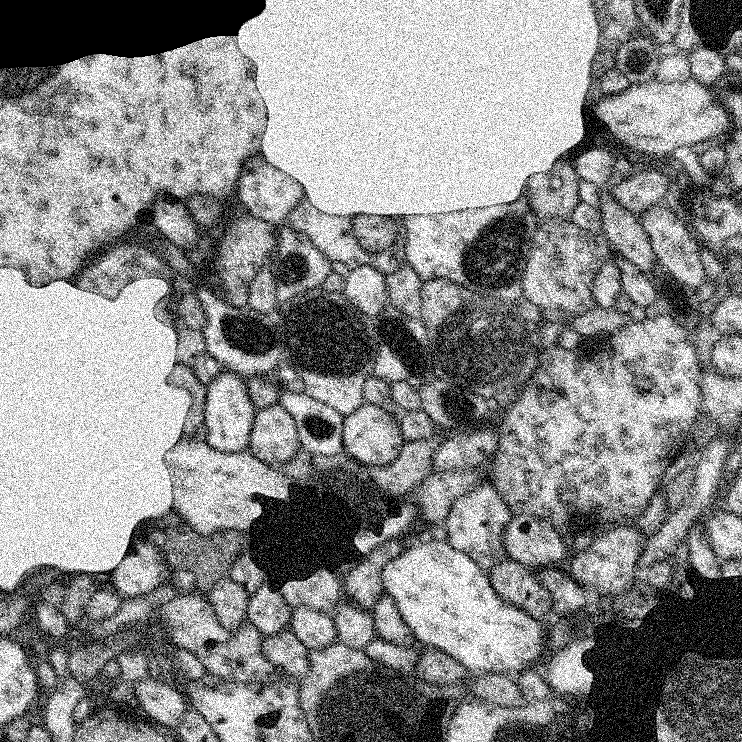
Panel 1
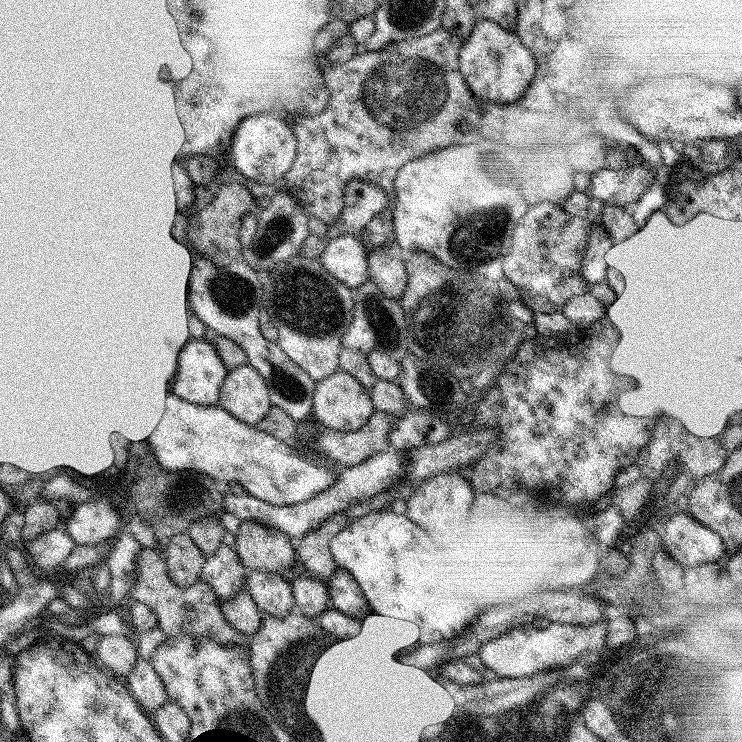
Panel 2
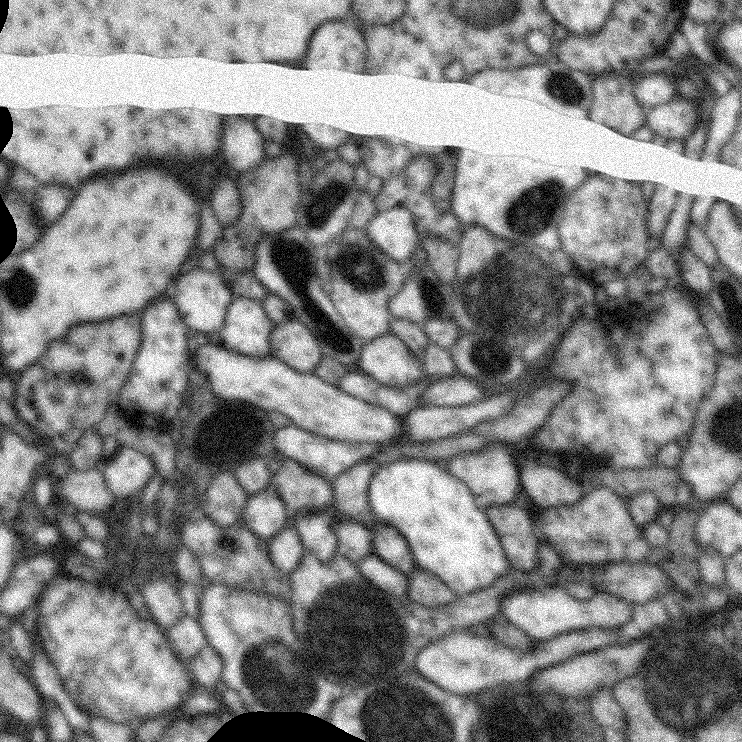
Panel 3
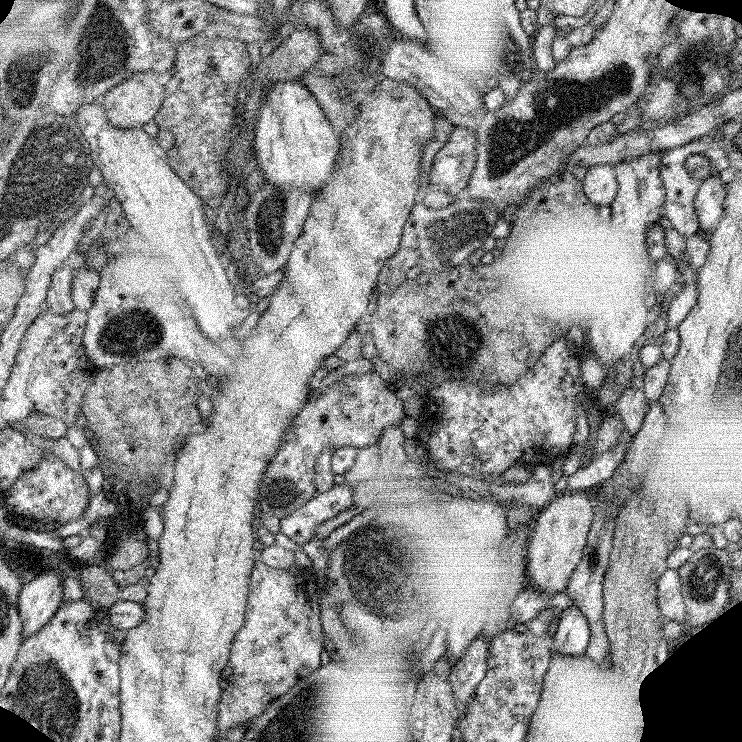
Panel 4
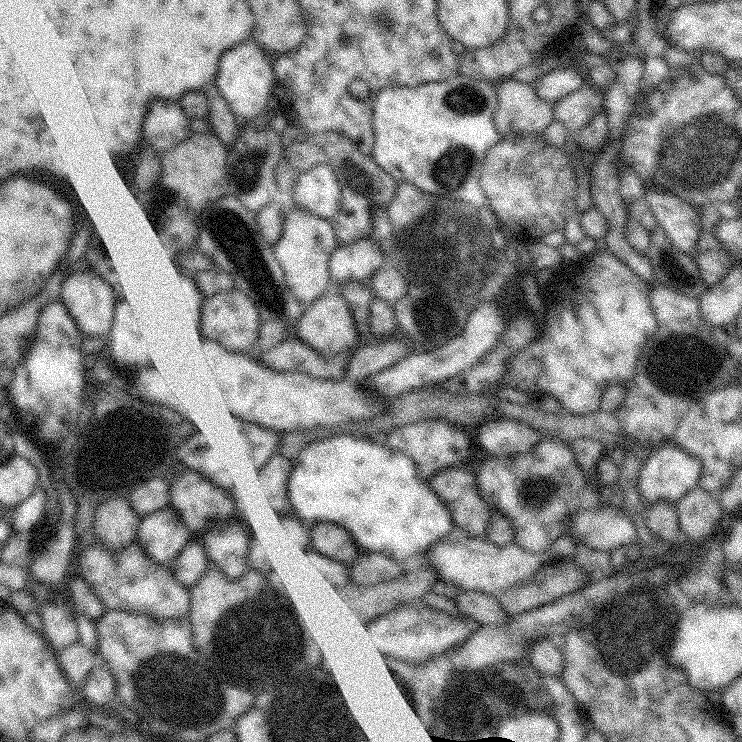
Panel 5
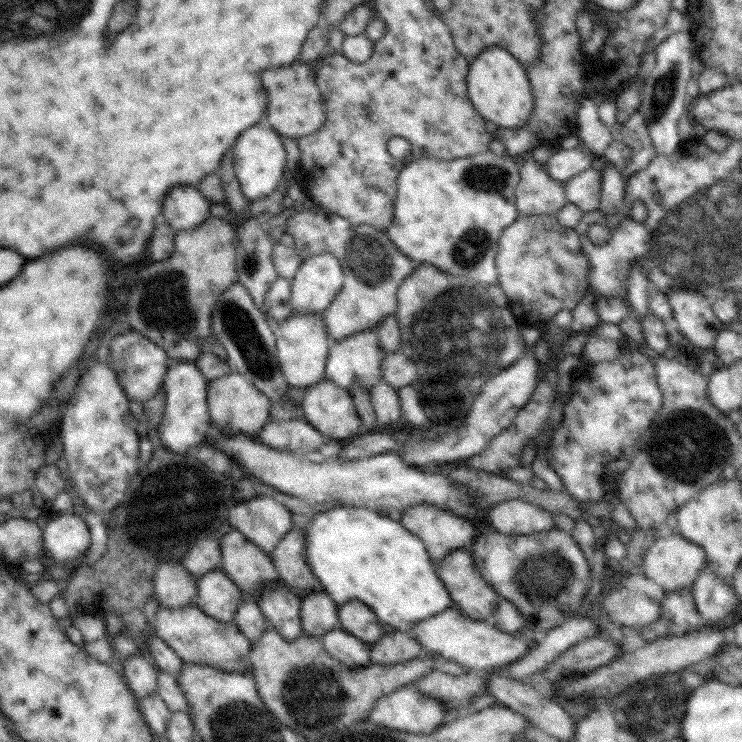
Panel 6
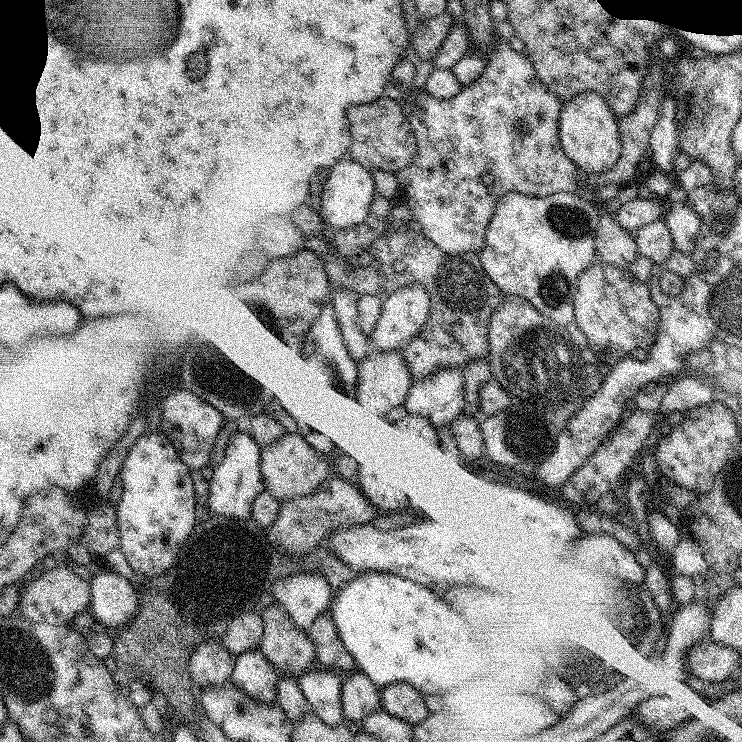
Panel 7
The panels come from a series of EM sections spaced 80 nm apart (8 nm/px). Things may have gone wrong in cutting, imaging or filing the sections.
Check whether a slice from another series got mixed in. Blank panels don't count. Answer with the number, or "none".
4

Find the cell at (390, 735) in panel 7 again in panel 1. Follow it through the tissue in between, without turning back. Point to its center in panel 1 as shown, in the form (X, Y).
(400, 657)

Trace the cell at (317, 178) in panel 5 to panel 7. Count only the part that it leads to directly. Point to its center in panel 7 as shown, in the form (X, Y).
(406, 311)

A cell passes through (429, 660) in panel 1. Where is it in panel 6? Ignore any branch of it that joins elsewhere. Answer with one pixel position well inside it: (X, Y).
(395, 647)

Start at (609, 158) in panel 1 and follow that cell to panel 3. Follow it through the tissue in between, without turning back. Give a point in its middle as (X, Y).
(652, 91)

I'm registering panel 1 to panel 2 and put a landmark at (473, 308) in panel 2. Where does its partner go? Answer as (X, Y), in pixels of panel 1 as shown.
(491, 330)

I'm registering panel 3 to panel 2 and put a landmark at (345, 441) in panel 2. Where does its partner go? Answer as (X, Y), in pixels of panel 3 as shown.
(395, 394)

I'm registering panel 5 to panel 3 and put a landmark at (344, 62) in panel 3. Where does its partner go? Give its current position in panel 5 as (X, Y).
(255, 82)

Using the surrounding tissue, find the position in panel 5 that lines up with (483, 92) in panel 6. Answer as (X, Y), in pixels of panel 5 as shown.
(456, 20)

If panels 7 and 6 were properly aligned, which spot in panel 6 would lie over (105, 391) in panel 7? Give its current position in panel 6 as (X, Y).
(47, 335)

